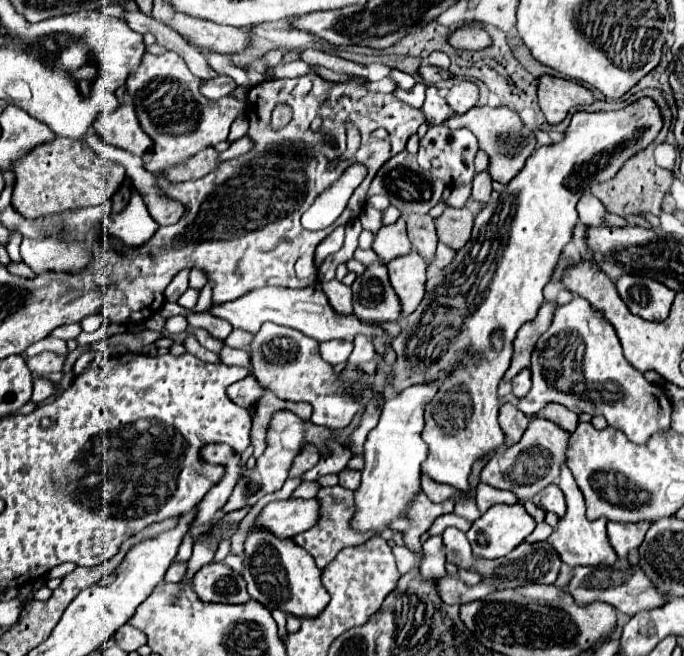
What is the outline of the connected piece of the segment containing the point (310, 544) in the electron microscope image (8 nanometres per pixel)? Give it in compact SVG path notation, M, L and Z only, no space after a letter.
M334 485L334 487L322 487L318 491L318 501L320 501L320 521L318 525L314 525L314 529L298 533L294 537L294 541L304 547L308 553L312 553L316 565L320 569L324 569L338 551L342 551L344 547L350 545L360 545L362 541L370 539L370 537L362 537L362 533L354 533L354 529L350 529L350 517L354 515L354 495L350 489L342 487L342 485Z

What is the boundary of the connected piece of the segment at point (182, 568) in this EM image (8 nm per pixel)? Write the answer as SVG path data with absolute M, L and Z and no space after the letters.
M174 561L172 565L170 565L170 569L166 571L166 577L164 577L164 581L182 581L184 577L186 577L186 571L188 571L188 561Z

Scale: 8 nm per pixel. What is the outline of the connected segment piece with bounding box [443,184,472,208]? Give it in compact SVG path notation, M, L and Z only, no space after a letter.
M462 185L462 187L456 187L456 189L452 189L450 196L443 200L447 205L451 207L463 207L470 196L471 193L471 185Z

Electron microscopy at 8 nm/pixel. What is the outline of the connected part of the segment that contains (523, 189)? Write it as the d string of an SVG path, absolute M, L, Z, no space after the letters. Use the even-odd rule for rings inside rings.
M640 97L618 111L576 111L564 133L564 139L534 149L522 173L518 173L514 181L506 185L506 191L502 191L498 203L488 205L478 213L472 229L474 239L470 239L458 251L458 255L446 269L428 279L422 303L412 315L406 317L406 323L402 323L402 333L392 341L398 361L394 371L390 373L394 375L392 387L396 393L400 393L410 385L428 381L428 369L454 369L452 377L438 391L440 397L436 397L426 407L424 441L428 443L430 451L428 459L422 465L422 473L426 473L430 479L466 491L470 487L472 465L504 445L506 435L498 423L496 389L504 377L504 369L508 369L510 365L512 341L516 337L516 331L522 327L522 323L536 317L540 305L544 303L542 289L552 279L564 245L572 239L574 225L578 223L576 205L584 195L586 183L590 183L590 177L594 173L596 181L610 181L630 157L644 151L656 139L662 125L662 111L650 97ZM498 329L504 331L504 349L500 353L490 347L490 335ZM458 359L462 361L462 367L456 367Z

